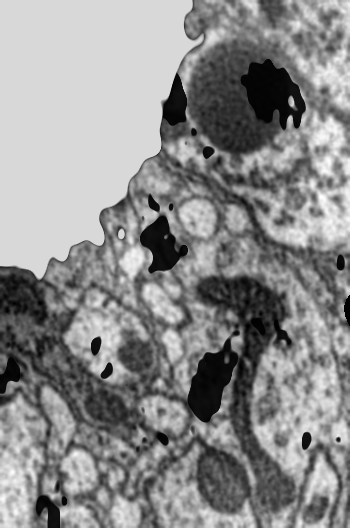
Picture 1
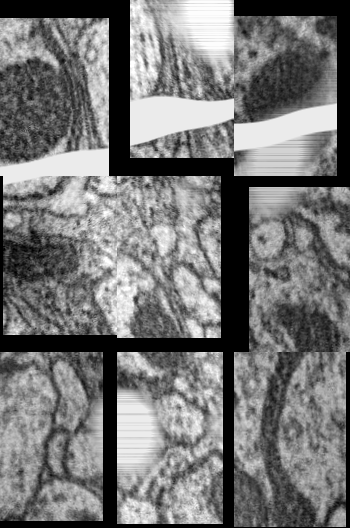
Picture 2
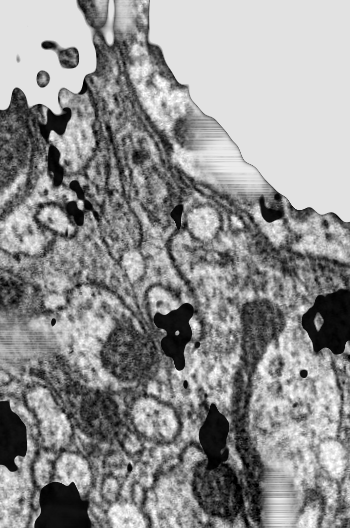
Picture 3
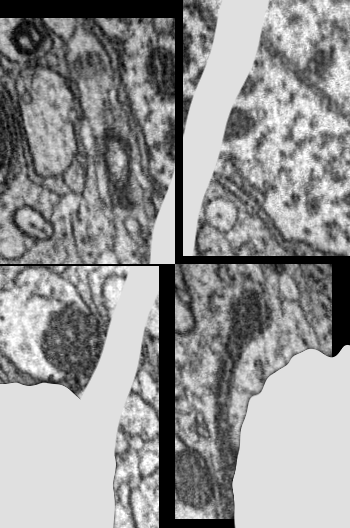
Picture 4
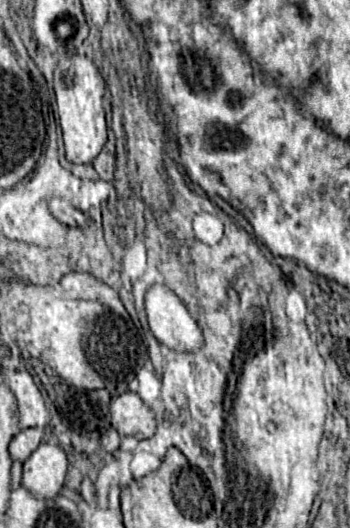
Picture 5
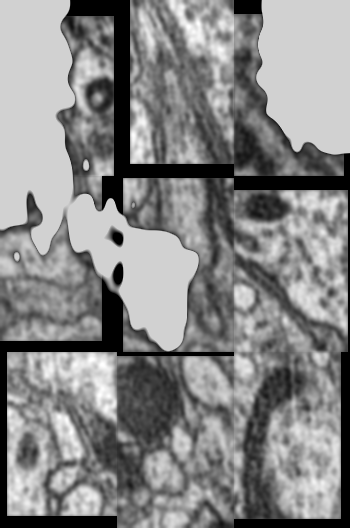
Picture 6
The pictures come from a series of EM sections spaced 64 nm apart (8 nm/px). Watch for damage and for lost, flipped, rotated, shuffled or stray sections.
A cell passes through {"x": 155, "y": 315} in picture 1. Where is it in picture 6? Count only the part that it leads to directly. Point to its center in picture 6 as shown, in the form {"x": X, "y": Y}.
{"x": 207, "y": 382}

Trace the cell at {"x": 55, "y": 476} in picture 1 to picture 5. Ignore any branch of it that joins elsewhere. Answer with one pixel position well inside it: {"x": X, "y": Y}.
{"x": 28, "y": 439}

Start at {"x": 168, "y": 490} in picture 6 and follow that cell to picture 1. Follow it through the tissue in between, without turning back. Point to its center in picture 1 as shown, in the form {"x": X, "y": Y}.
{"x": 168, "y": 418}

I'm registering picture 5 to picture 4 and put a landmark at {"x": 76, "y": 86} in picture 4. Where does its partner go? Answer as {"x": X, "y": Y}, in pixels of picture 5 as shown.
{"x": 108, "y": 73}

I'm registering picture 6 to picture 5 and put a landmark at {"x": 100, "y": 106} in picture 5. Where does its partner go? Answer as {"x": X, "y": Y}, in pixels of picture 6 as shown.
{"x": 151, "y": 144}

